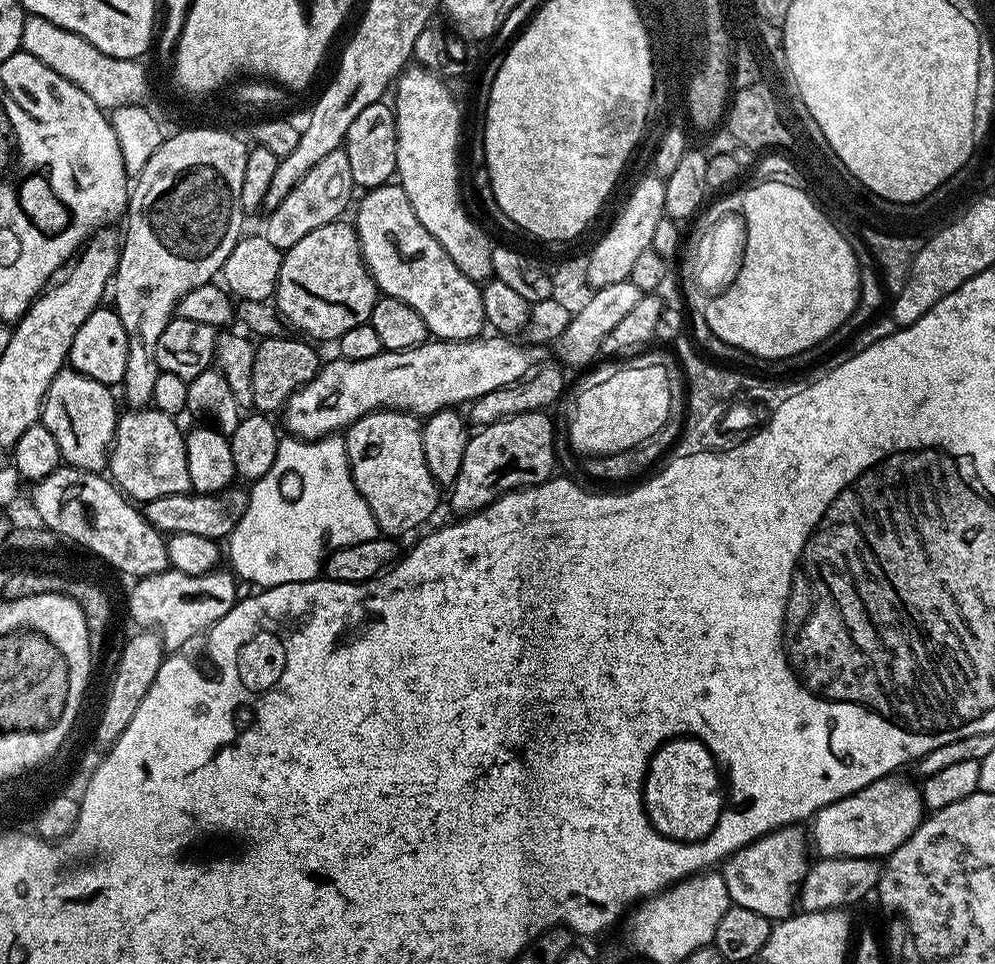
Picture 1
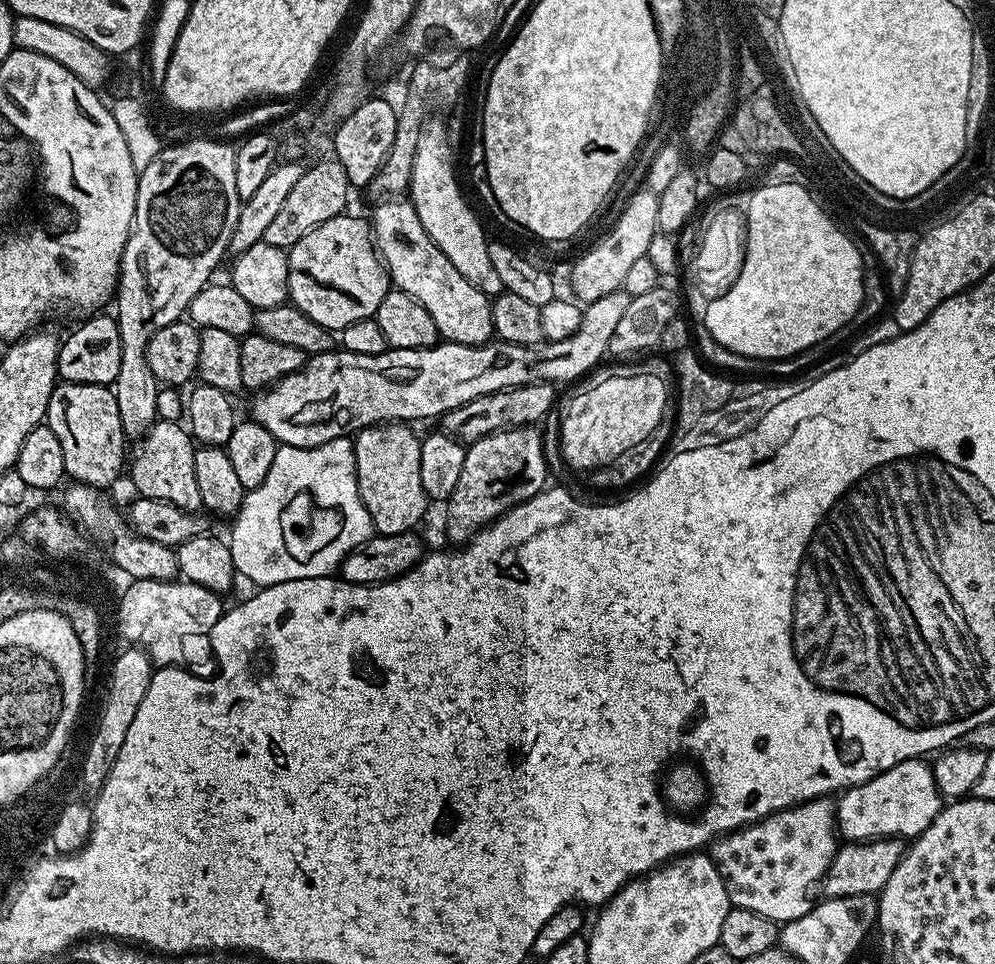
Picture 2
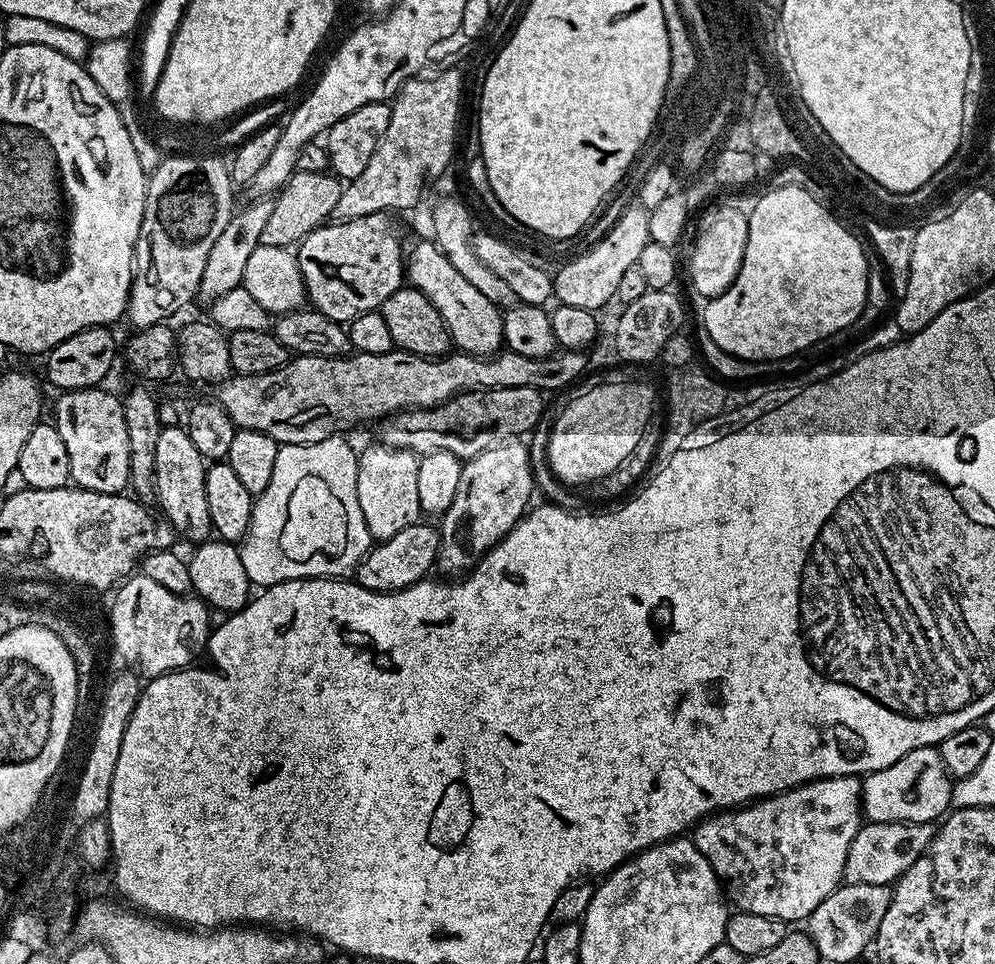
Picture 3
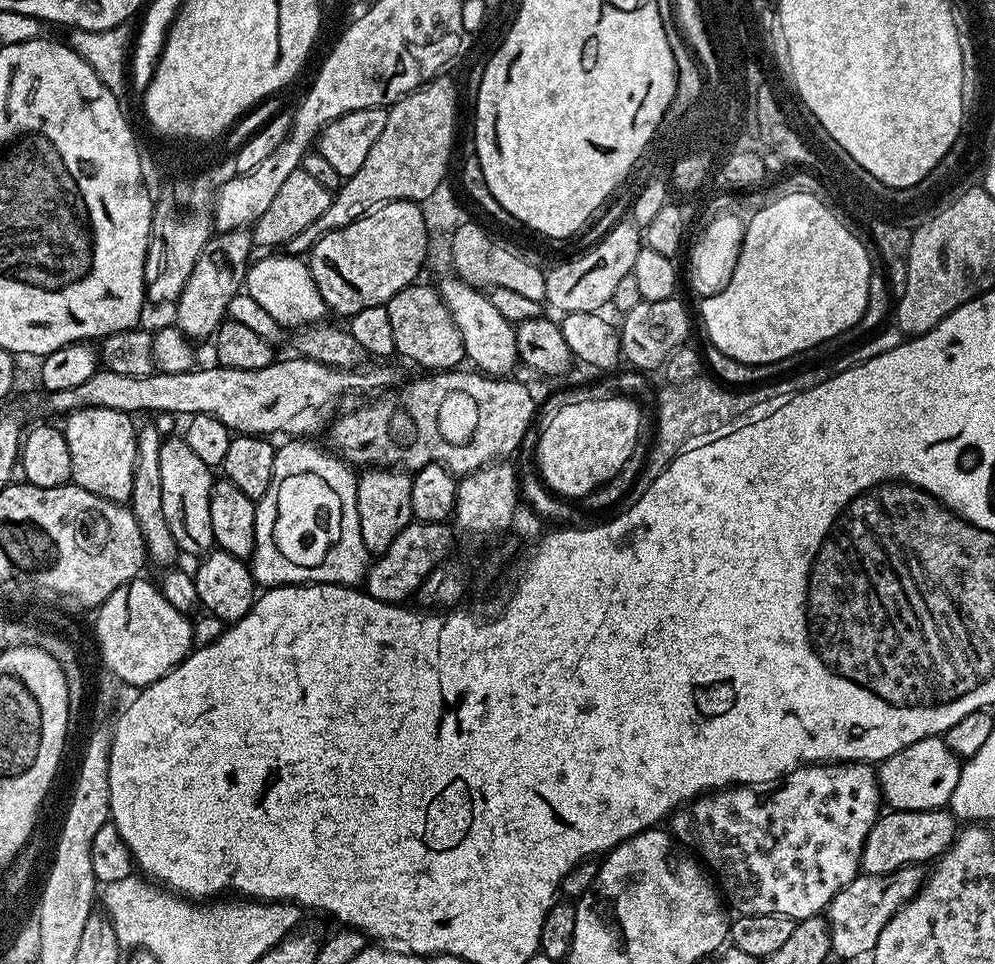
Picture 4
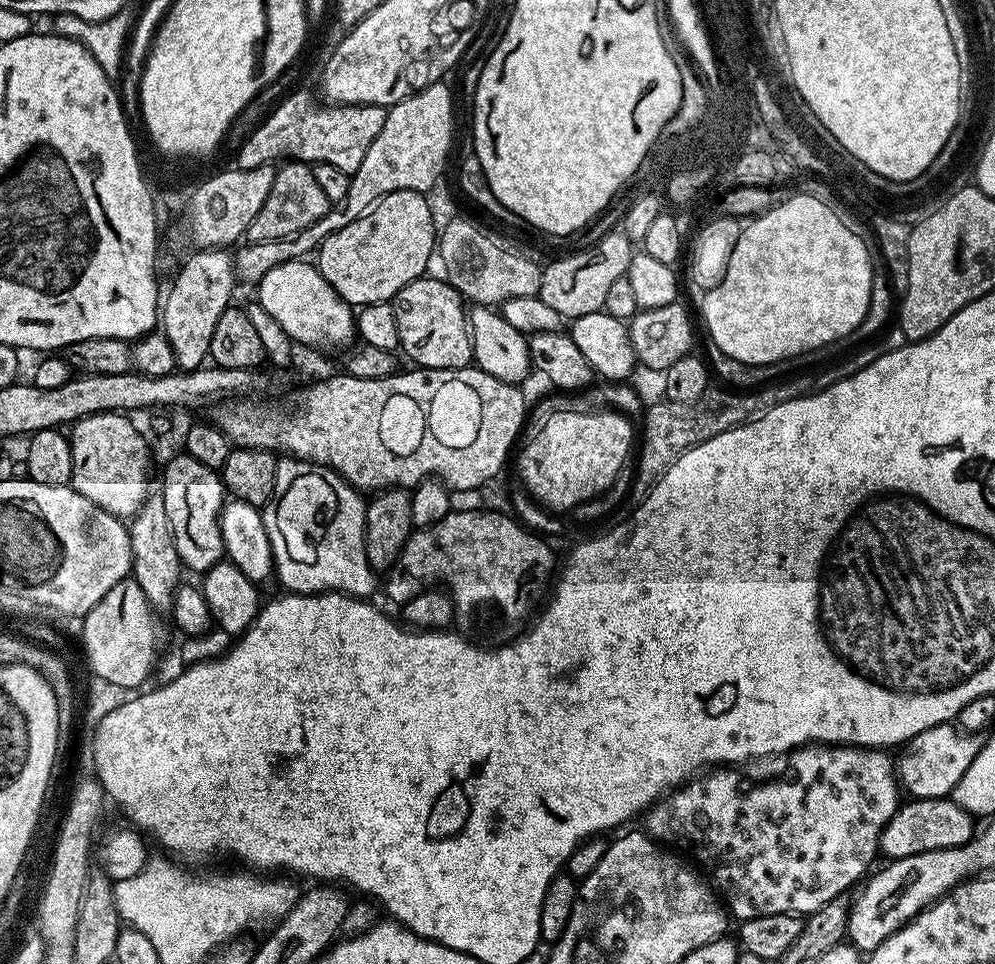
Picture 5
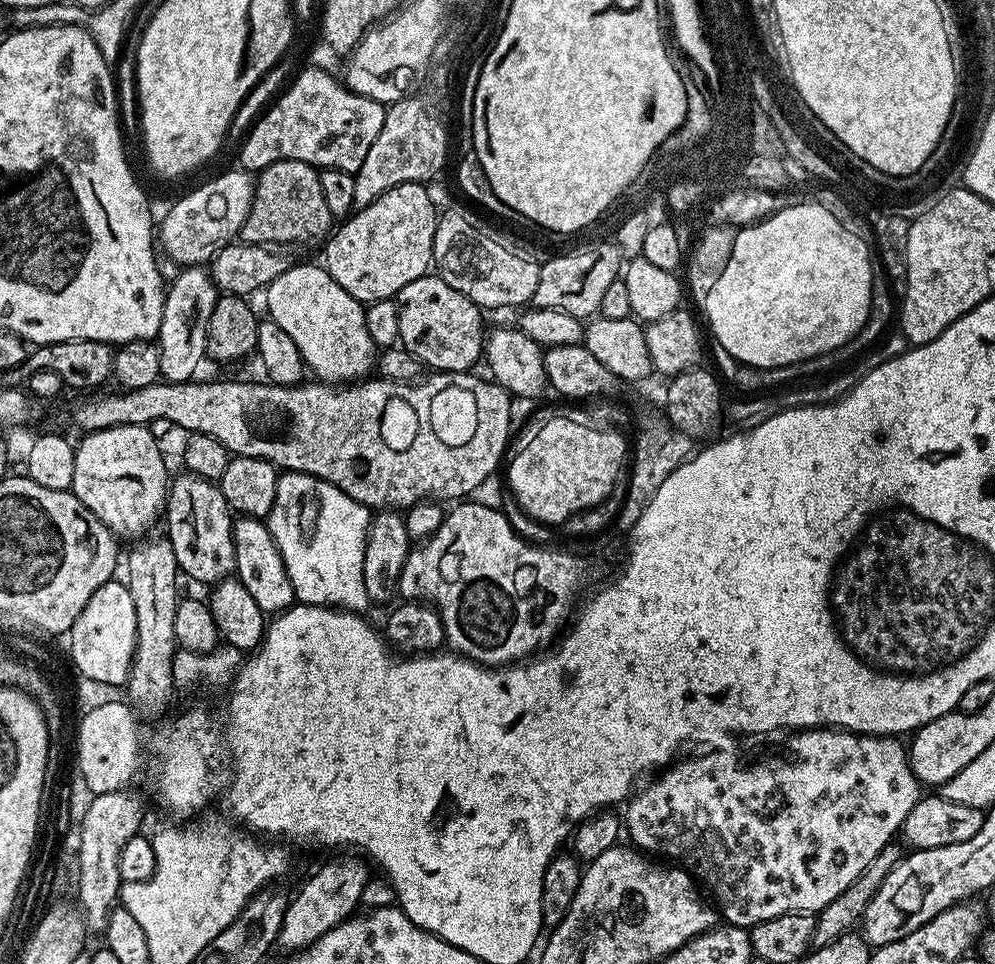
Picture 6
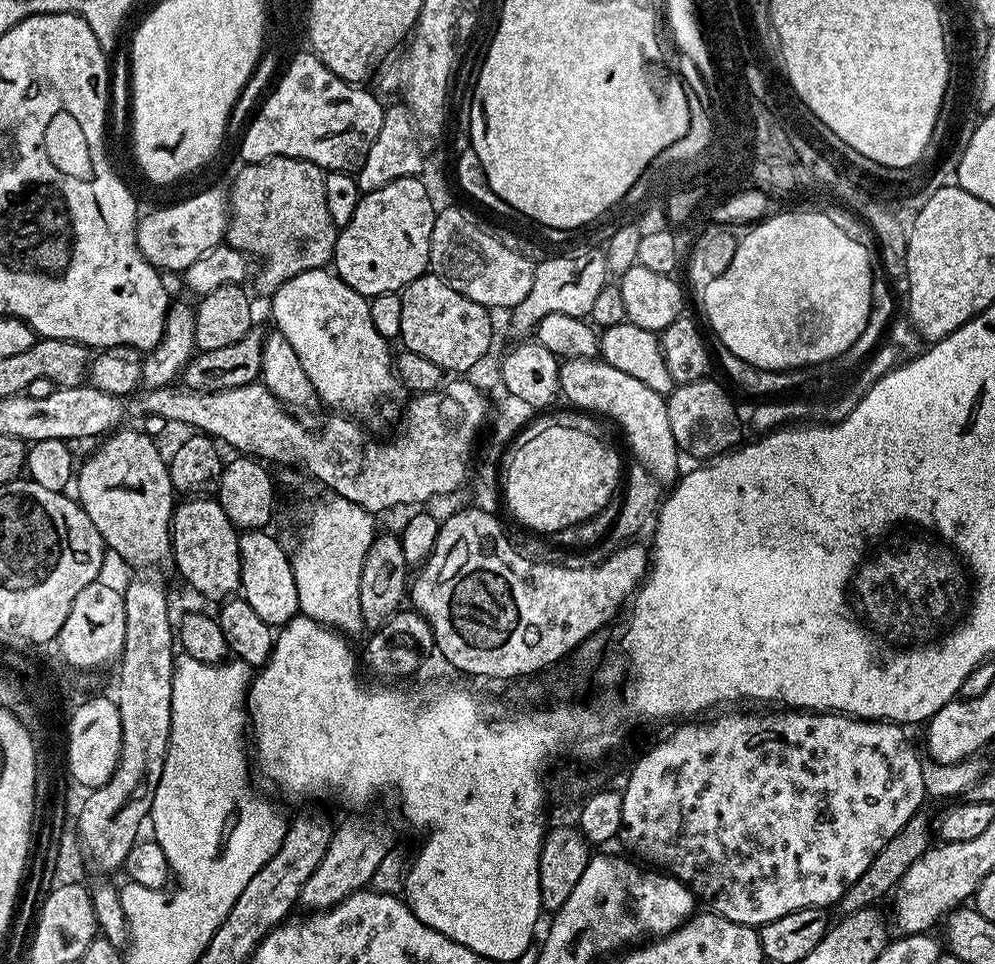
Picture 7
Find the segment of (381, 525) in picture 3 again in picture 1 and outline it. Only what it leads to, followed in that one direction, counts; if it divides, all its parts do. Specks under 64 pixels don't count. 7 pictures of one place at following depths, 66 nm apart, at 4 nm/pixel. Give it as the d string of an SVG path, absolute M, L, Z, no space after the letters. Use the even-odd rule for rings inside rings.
M382 408L379 412L371 412L347 428L344 445L348 451L348 465L354 486L358 494L362 494L366 506L370 506L376 527L385 537L401 538L435 514L442 488L430 474L430 466L426 466L426 454L422 450L421 417L413 416L410 412L399 412L397 408Z

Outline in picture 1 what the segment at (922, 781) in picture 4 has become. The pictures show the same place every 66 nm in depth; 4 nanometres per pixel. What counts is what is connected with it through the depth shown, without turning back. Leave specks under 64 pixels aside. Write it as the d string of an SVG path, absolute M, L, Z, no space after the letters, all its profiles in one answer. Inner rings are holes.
M900 774L883 776L870 786L820 809L810 824L810 840L815 851L817 848L820 851L819 855L824 858L830 856L887 858L892 855L894 849L902 846L902 842L906 842L910 838L910 834L914 834L914 830L919 826L921 820L925 819L925 816L924 797L917 785L915 788L910 781L903 780Z

